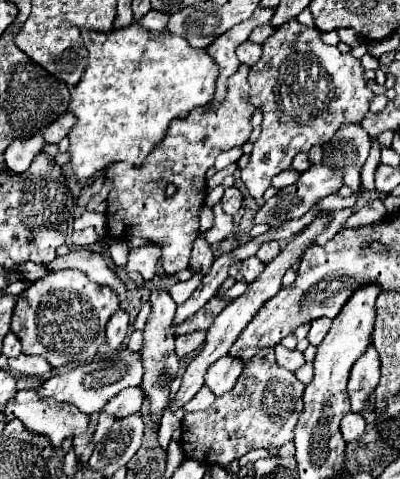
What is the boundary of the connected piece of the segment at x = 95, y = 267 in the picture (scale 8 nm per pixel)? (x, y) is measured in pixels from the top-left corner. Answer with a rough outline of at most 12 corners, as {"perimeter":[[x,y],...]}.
{"perimeter":[[74,248],[44,264],[46,270],[78,268],[90,280],[118,292],[120,308],[128,308],[122,280],[102,254]]}

